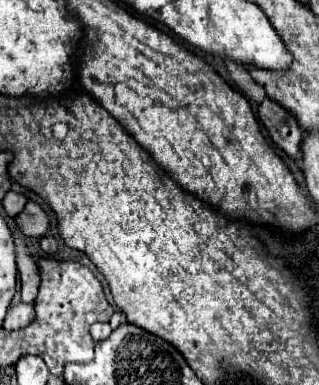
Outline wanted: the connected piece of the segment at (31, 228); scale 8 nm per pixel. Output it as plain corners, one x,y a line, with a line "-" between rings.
28,202
26,208
16,216
20,230
30,238
42,238
52,224
52,214
36,202

